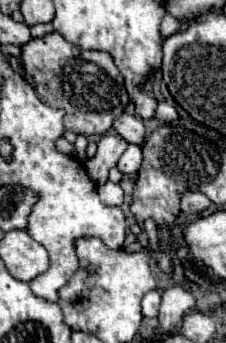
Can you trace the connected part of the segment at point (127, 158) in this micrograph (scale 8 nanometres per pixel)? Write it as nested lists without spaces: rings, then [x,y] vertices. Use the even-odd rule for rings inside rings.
[[[128,144],[126,152],[122,154],[122,158],[118,160],[118,170],[126,176],[126,174],[134,174],[138,170],[138,166],[142,164],[142,150],[136,144]]]

